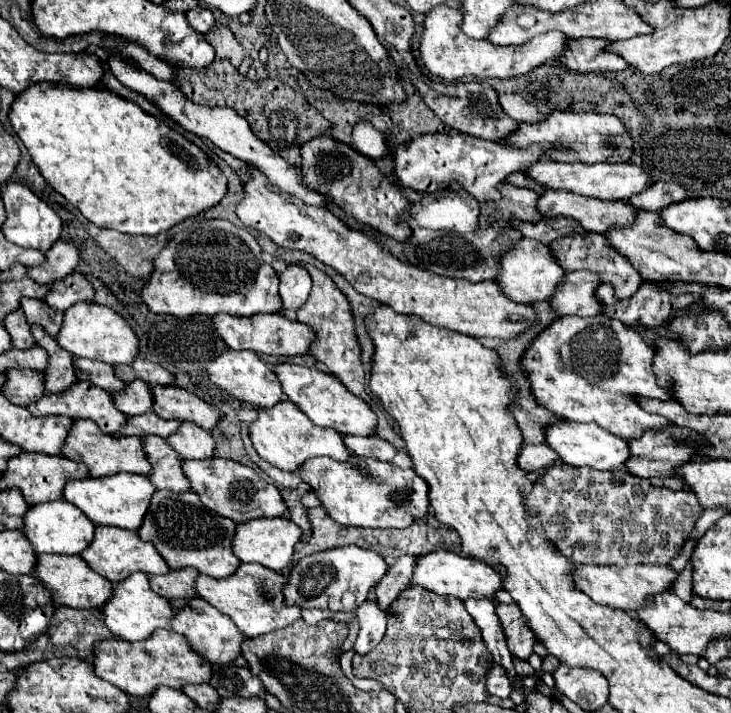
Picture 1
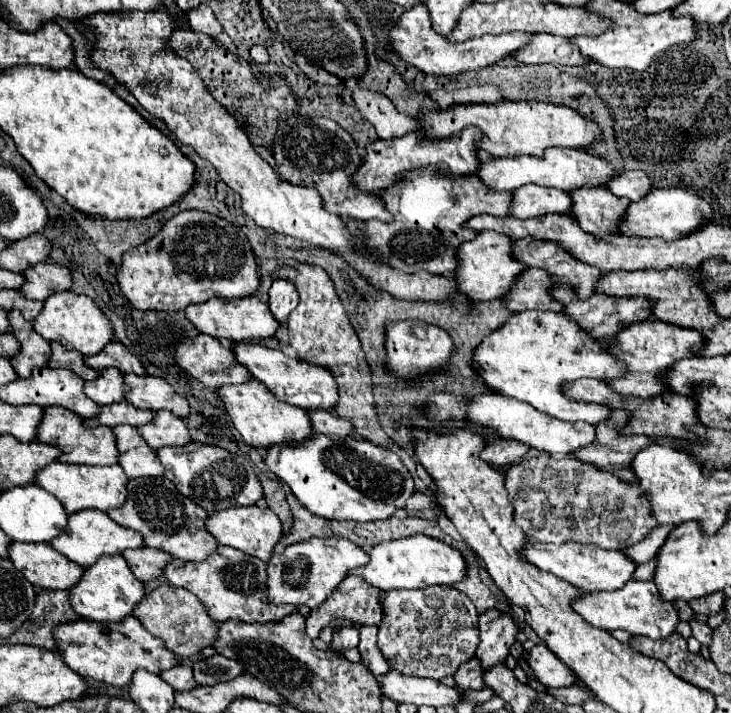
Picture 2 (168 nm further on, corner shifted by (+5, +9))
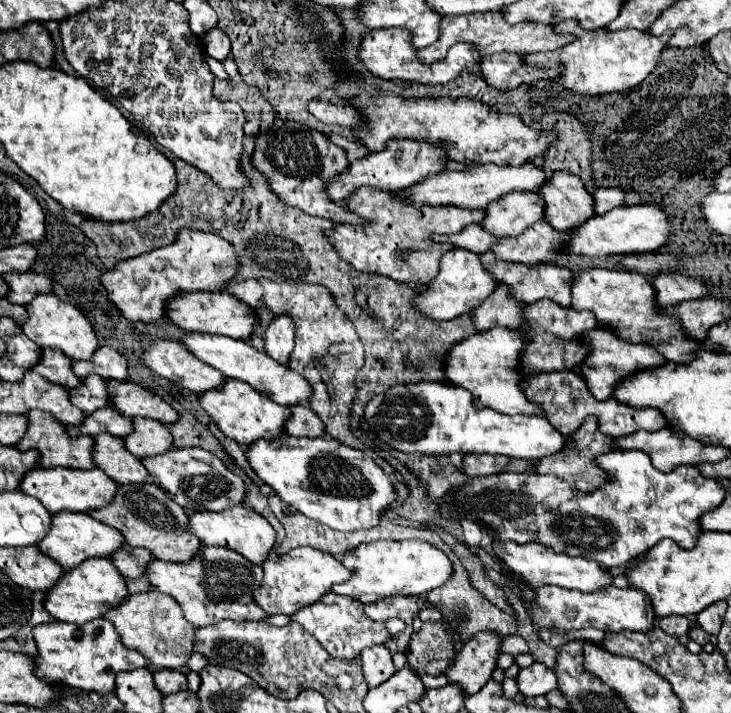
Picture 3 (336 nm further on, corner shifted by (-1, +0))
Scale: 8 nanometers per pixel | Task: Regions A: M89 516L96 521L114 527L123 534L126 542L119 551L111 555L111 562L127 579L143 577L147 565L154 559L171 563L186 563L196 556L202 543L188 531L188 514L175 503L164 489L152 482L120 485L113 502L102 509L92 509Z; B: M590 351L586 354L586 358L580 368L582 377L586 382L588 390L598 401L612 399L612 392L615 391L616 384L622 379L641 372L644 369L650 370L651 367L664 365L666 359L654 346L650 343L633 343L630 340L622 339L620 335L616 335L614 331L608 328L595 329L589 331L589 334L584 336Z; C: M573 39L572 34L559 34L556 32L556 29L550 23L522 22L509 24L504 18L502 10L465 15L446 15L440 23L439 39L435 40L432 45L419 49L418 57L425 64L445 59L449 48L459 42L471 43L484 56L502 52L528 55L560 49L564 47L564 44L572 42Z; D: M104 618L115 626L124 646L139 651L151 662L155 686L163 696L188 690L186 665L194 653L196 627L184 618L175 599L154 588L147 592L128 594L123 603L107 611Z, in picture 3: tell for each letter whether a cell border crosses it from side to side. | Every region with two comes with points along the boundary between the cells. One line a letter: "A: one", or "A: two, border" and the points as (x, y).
A: two, border (126, 544), (146, 548), (154, 558)
B: one
C: one
D: two, border (153, 671), (156, 669), (183, 669), (185, 671)

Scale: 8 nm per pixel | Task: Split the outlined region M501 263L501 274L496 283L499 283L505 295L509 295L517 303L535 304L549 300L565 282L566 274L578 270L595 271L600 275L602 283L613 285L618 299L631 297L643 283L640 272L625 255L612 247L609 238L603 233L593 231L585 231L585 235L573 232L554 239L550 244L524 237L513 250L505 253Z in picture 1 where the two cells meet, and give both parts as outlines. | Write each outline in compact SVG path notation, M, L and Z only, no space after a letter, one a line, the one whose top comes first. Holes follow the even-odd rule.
M585 231L585 235L582 235L580 232L573 232L573 234L565 237L554 239L549 246L559 259L562 267L565 267L569 272L578 270L595 271L600 275L602 283L613 285L618 299L631 297L643 283L640 272L632 266L632 263L625 255L612 247L609 238L603 233Z
M527 237L520 239L513 250L506 252L501 263L501 274L498 275L496 283L499 283L505 295L509 295L517 303L535 304L549 300L557 294L558 288L565 282L566 274L569 273L569 270L559 263L549 244Z

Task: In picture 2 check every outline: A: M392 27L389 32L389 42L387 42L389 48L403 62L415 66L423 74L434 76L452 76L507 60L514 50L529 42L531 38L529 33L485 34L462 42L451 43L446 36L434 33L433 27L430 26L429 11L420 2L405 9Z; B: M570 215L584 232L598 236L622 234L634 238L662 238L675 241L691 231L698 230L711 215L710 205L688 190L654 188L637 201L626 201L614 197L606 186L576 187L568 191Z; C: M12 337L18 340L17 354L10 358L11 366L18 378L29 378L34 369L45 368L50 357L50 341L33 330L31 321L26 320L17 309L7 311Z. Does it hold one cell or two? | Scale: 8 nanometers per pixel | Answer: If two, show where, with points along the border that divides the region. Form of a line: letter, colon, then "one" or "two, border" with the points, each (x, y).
A: one
B: two, border (630, 201), (616, 223), (618, 232)
C: one

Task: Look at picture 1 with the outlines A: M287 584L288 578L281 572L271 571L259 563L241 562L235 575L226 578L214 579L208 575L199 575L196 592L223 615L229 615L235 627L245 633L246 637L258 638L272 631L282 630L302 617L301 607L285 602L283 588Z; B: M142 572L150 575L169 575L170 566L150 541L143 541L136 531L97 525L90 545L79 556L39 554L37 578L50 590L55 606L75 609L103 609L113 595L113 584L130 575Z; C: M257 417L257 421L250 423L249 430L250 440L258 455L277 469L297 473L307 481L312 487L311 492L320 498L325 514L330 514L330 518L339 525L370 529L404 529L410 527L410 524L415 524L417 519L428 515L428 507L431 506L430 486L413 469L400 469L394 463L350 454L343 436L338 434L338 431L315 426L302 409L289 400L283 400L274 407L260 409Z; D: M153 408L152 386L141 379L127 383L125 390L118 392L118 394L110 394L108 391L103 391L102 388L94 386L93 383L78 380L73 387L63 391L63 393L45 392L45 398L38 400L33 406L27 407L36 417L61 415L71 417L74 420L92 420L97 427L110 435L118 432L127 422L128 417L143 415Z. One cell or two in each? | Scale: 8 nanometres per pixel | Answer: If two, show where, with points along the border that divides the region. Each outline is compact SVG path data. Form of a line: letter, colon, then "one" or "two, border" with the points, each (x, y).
A: one
B: two, border (79, 556), (94, 571), (104, 576), (112, 584)
C: two, border (351, 454), (342, 462), (326, 456), (310, 458), (296, 472)
D: two, border (112, 394), (111, 397), (115, 406), (128, 416)

